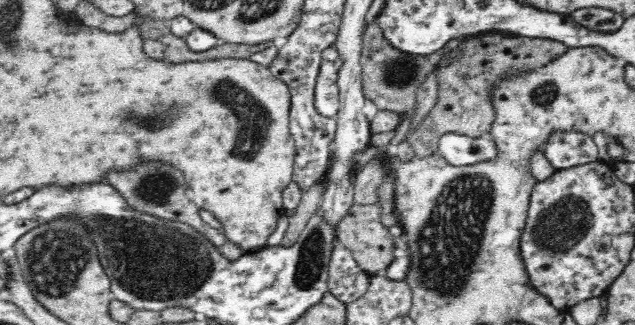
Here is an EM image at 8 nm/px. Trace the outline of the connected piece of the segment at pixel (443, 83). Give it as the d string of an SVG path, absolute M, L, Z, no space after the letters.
M488 31L463 38L452 52L448 52L436 68L439 96L427 115L403 138L413 146L416 156L428 156L437 152L439 136L445 132L466 133L479 137L491 130L495 119L489 94L494 82L506 73L518 70L534 70L569 52L562 41L532 38L502 32Z

